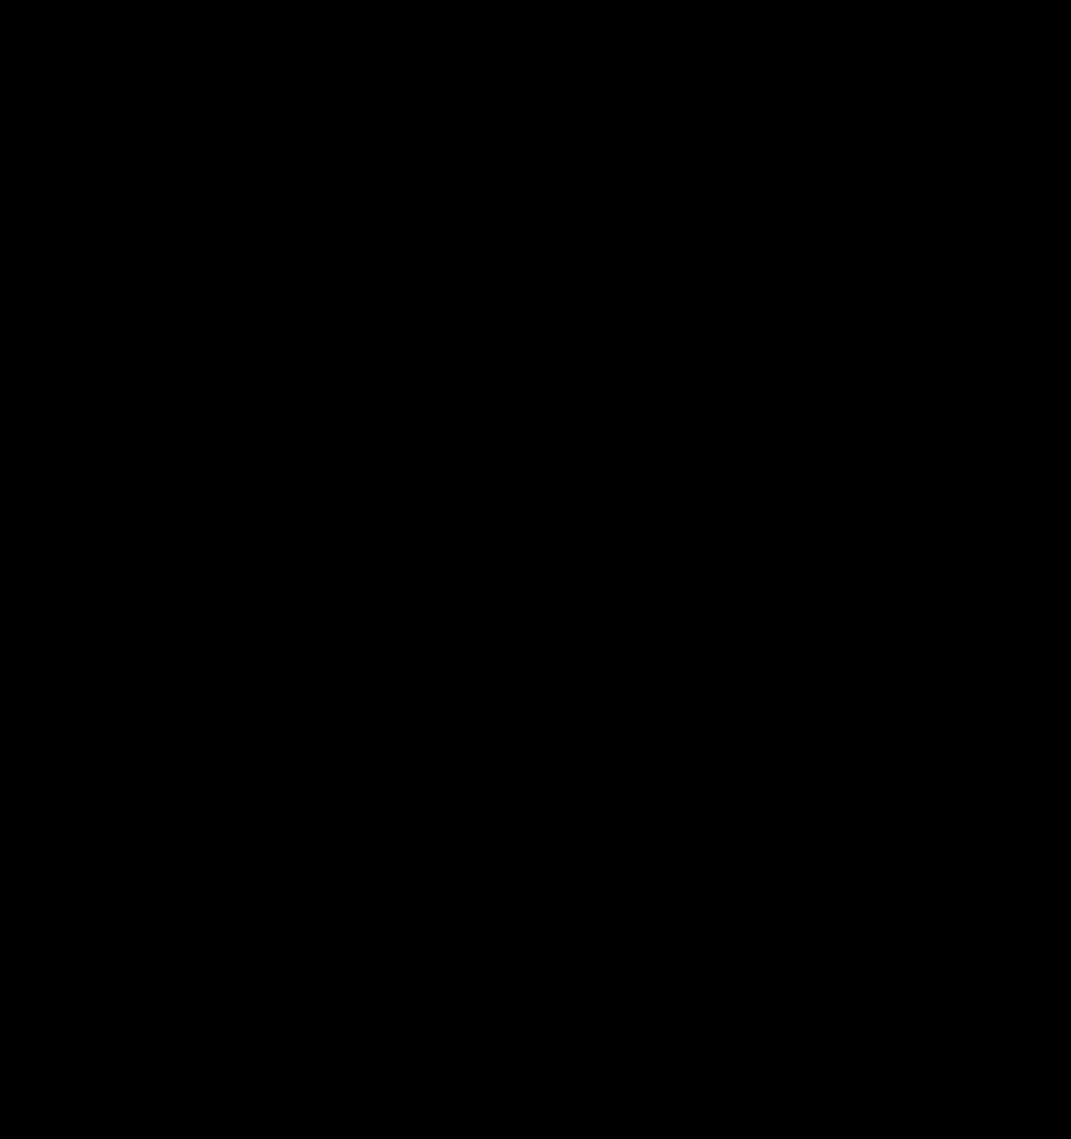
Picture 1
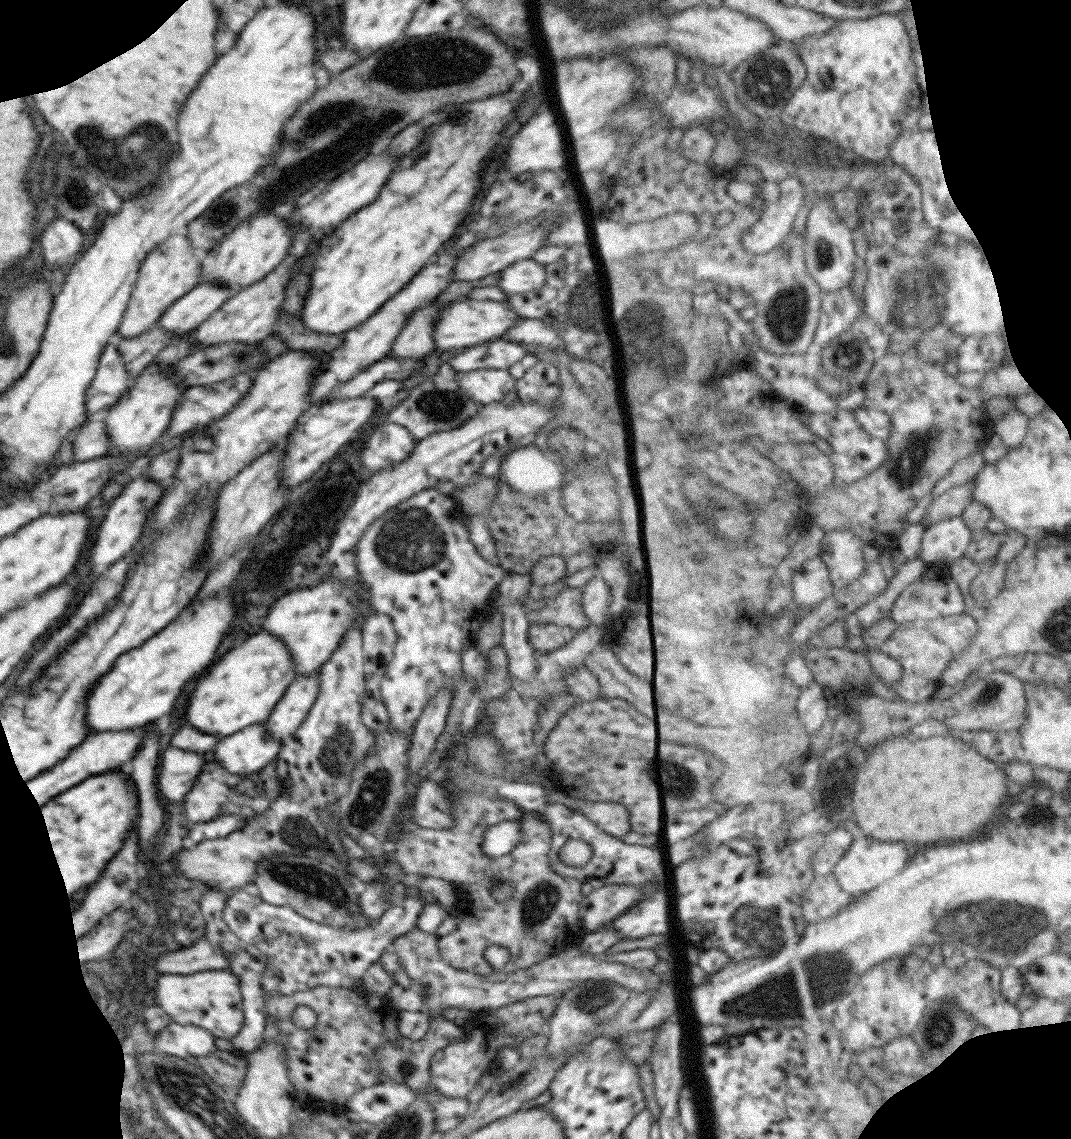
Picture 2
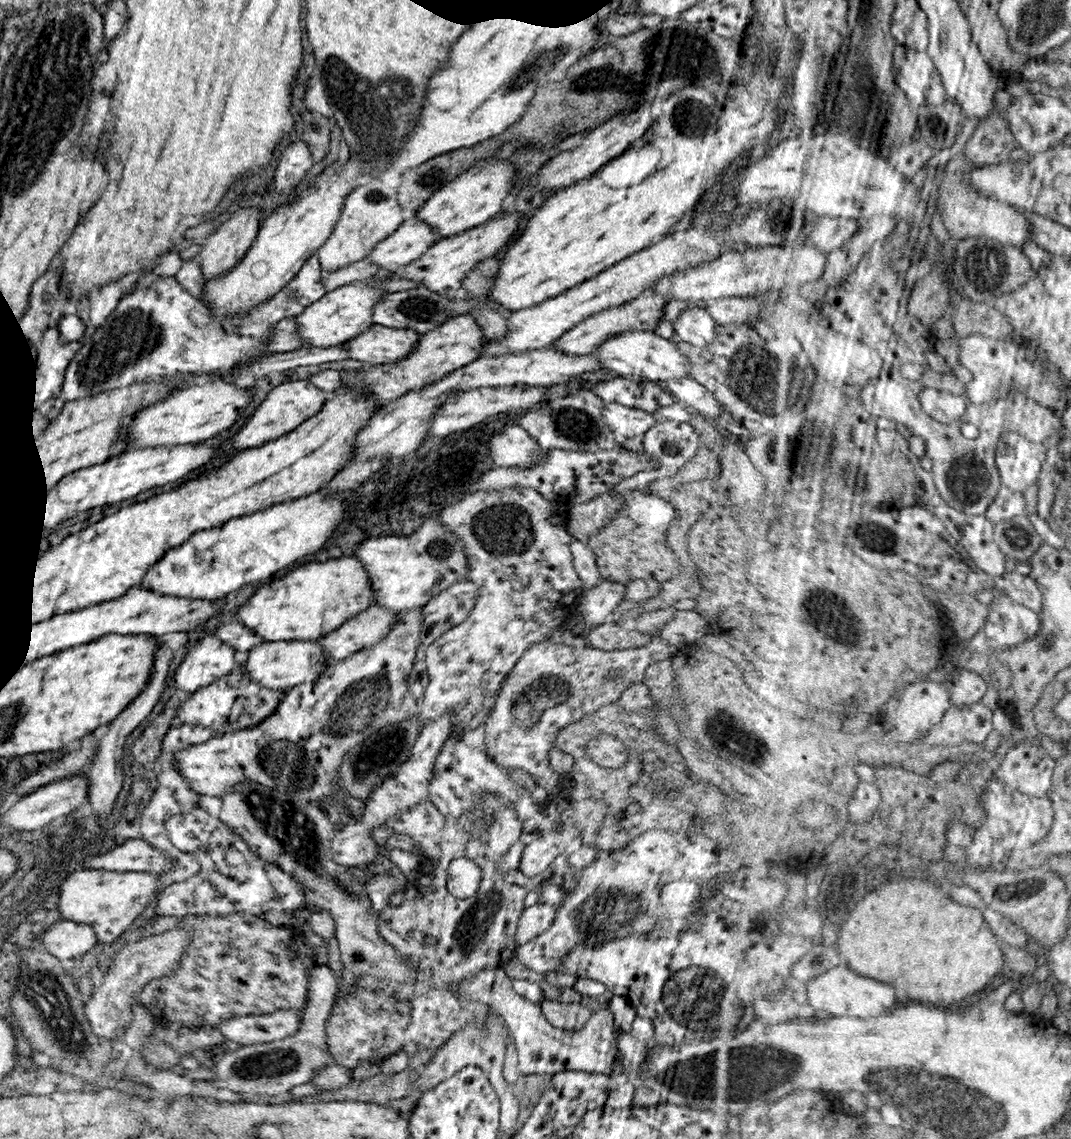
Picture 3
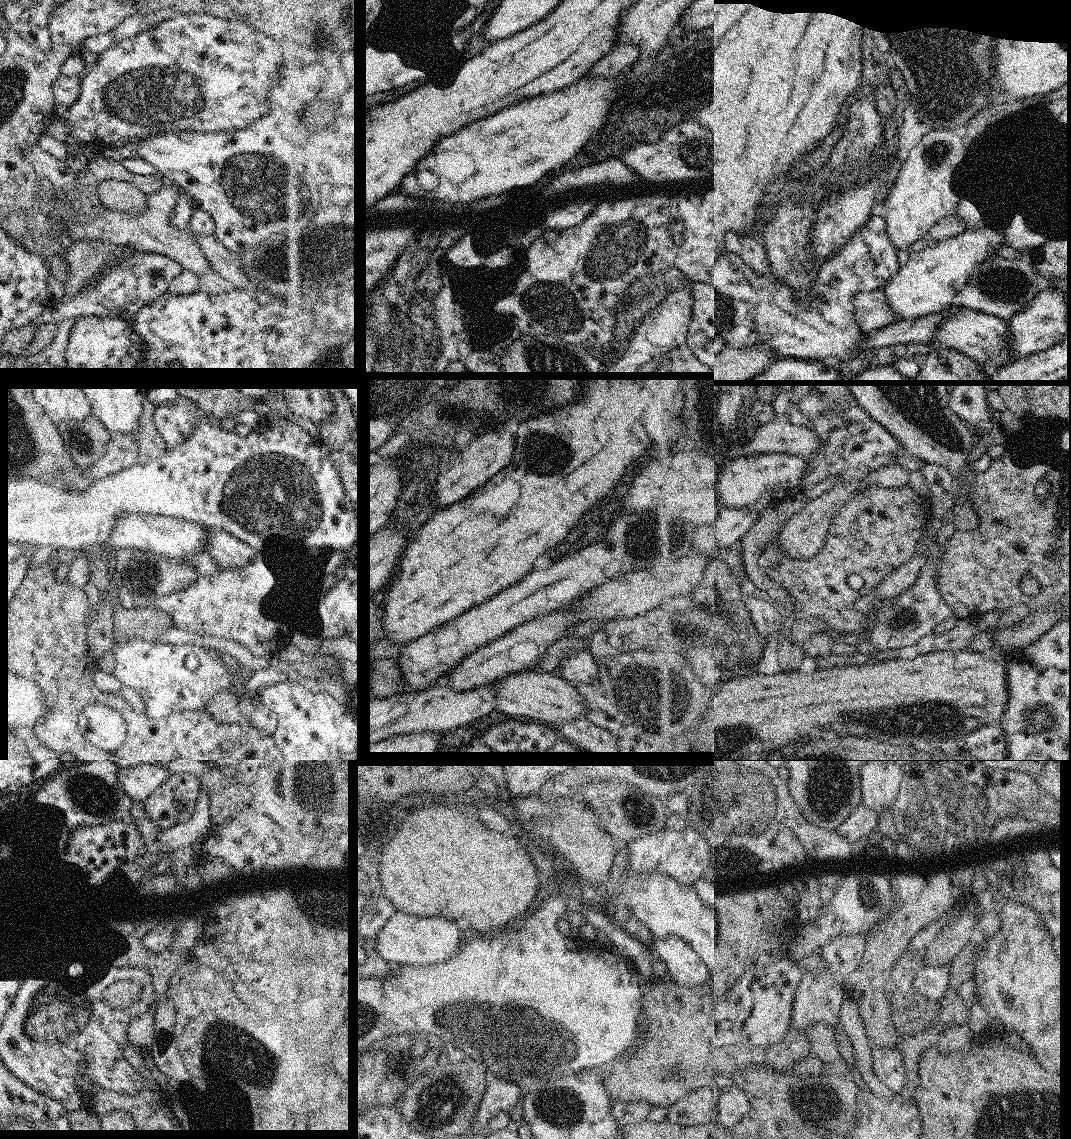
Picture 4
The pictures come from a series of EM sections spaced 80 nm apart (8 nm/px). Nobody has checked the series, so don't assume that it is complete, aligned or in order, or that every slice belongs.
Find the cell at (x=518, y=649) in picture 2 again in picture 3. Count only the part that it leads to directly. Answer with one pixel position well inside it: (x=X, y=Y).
(x=596, y=602)

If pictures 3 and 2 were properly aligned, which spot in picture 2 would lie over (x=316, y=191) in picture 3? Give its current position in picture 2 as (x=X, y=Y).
(x=95, y=269)

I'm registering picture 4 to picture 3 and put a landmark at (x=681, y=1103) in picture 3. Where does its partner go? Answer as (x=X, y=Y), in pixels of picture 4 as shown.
(x=254, y=291)

